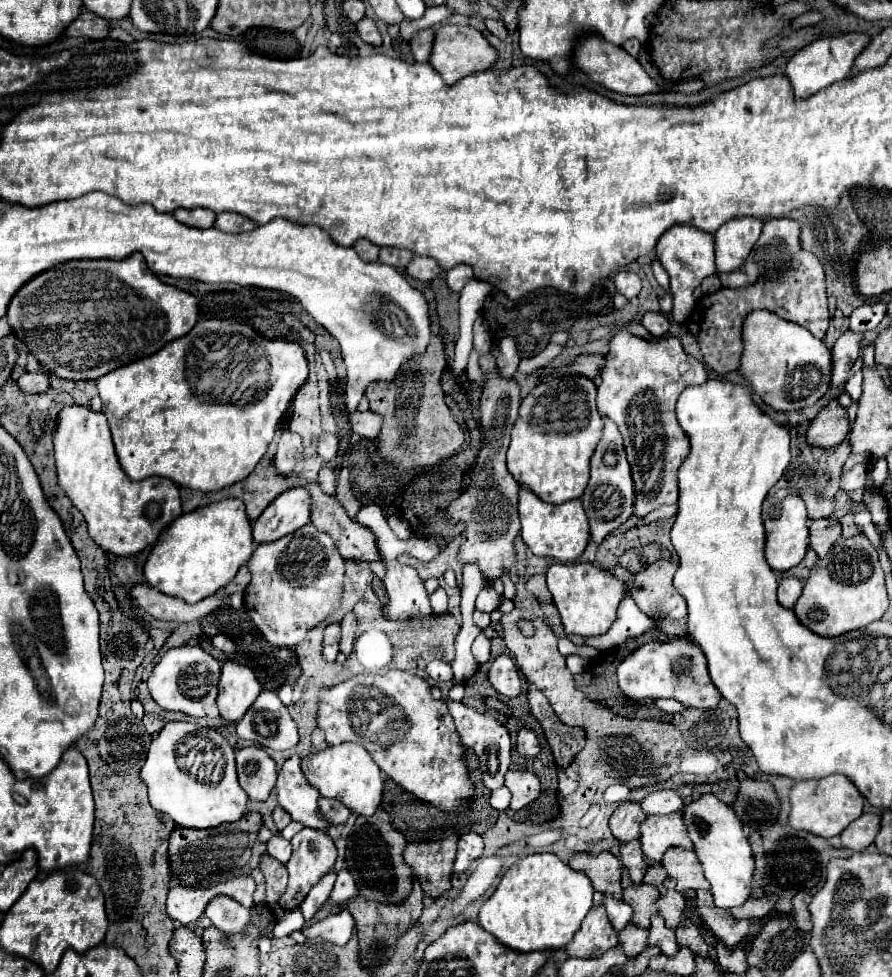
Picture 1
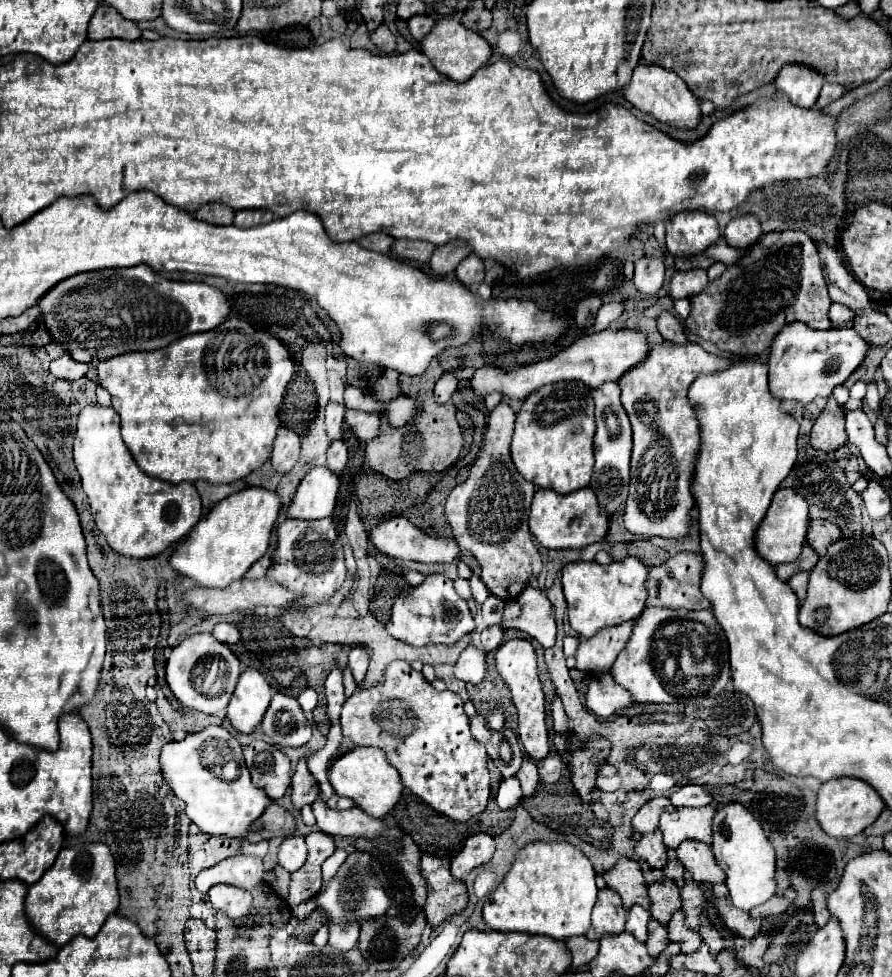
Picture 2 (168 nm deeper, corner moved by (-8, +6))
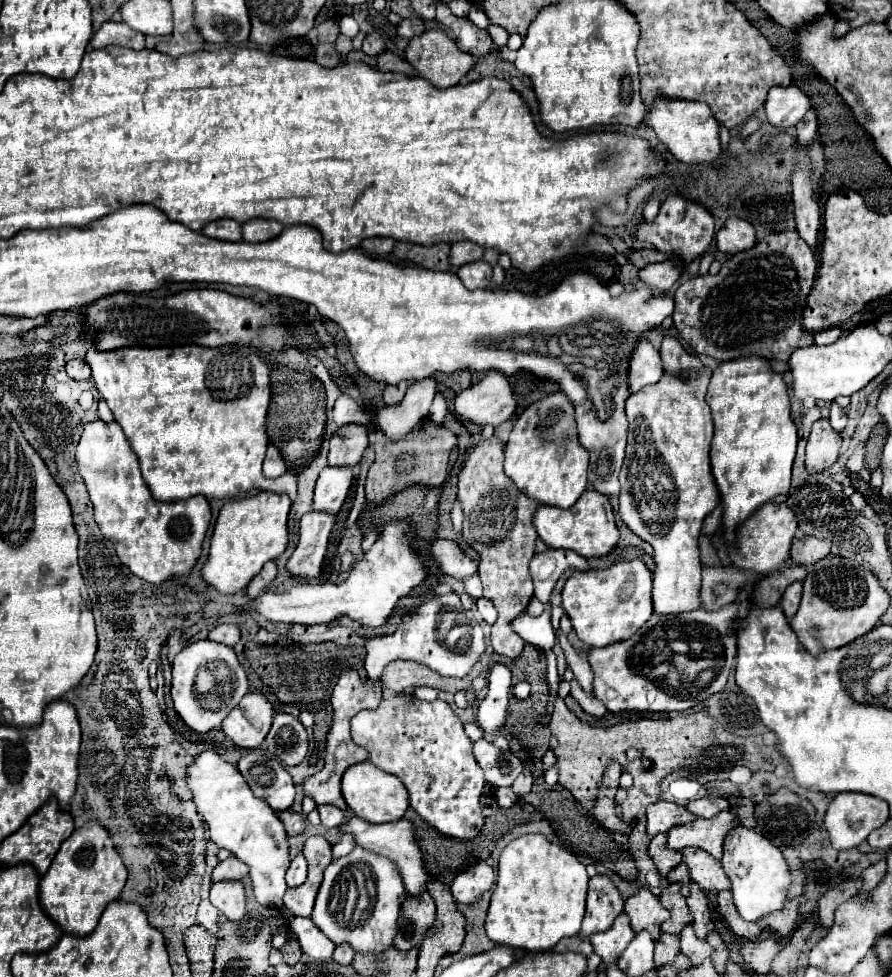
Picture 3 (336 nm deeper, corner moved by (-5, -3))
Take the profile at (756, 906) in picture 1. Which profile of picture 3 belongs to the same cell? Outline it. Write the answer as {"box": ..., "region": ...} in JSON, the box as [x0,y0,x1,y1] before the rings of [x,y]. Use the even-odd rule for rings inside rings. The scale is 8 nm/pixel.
{"box":[760,897,804,937],"region":[[[796,897],[796,899],[788,899],[784,903],[784,909],[780,909],[778,913],[766,915],[760,919],[762,925],[774,929],[778,935],[786,937],[792,933],[792,929],[796,927],[796,919],[798,919],[798,905],[804,901],[804,897]]]}

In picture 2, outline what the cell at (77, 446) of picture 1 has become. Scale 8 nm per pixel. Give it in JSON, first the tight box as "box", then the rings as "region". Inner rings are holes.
{"box":[73,404,203,560],"region":[[[89,404],[81,410],[73,456],[97,528],[109,546],[127,558],[145,560],[159,556],[171,544],[185,538],[203,514],[201,498],[193,484],[169,484],[147,476],[137,466],[121,438],[119,414],[113,408]]]}

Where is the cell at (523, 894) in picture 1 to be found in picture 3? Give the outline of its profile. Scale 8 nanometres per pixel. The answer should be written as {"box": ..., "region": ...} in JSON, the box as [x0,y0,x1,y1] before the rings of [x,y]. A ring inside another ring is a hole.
{"box":[486,835,588,953],"region":[[[522,835],[510,841],[500,855],[498,879],[486,915],[486,935],[496,945],[508,945],[532,953],[552,951],[560,939],[576,937],[580,933],[580,925],[586,911],[586,893],[588,893],[588,875],[584,863],[580,863],[564,847],[550,843],[544,835]]]}

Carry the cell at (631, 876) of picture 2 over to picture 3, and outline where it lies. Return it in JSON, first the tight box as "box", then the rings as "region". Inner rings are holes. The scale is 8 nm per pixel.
{"box":[626,887,670,939],"region":[[[640,887],[638,893],[626,899],[626,915],[630,917],[634,933],[646,929],[652,935],[652,939],[658,939],[660,923],[670,917],[670,913],[646,887]]]}

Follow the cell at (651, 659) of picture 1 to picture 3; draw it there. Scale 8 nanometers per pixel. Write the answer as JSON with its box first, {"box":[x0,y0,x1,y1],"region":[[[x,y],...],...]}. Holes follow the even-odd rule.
{"box":[588,605,738,711],"region":[[[726,605],[716,613],[702,609],[680,615],[658,615],[646,621],[642,629],[628,641],[618,641],[602,649],[592,649],[588,661],[594,669],[594,697],[600,699],[608,711],[688,711],[710,695],[726,687],[726,679],[736,661],[736,643],[728,633],[732,619],[738,615],[738,605]],[[686,639],[702,643],[702,655],[688,657]],[[684,655],[684,657],[680,657]],[[690,661],[688,673],[680,667]]]}

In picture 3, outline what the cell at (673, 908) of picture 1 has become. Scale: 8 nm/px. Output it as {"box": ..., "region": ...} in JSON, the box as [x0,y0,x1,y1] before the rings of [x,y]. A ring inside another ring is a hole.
{"box":[686,883,710,939],"region":[[[690,883],[690,895],[686,897],[686,901],[688,901],[690,915],[692,915],[694,933],[698,935],[698,939],[704,939],[708,933],[706,923],[710,921],[710,909],[708,909],[708,901],[706,901],[702,889],[696,883]]]}

